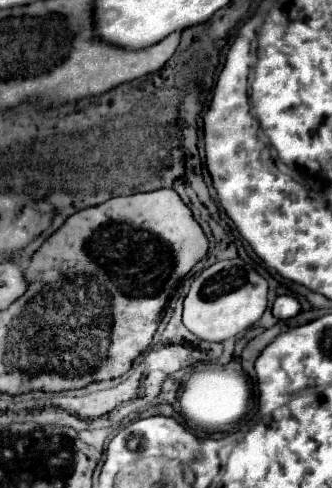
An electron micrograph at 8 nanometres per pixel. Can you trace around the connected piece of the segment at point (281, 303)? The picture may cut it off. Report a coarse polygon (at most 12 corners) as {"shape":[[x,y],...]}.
{"shape":[[277,296],[273,302],[275,318],[299,314],[299,302],[293,296]]}

